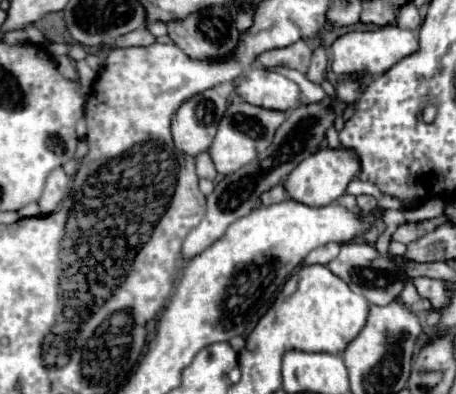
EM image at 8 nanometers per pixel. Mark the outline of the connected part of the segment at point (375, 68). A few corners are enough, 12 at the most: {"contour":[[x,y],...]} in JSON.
{"contour":[[397,25],[355,31],[331,47],[337,75],[379,77],[419,51]]}

